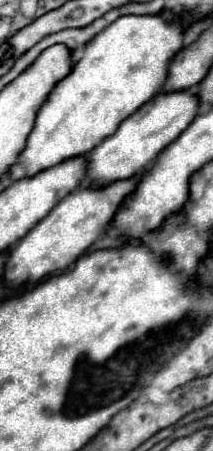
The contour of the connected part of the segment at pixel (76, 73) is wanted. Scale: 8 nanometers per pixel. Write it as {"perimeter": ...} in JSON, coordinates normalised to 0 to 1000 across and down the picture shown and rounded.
{"perimeter":[[[577,35],[465,71],[408,102],[390,124],[343,142],[333,160],[277,177],[211,226],[192,231],[127,319],[89,341],[80,364],[117,368],[117,390],[146,395],[221,373],[249,373],[324,350],[371,350],[418,341],[474,310],[540,297],[559,275],[643,248],[681,226],[700,226],[756,195],[784,173],[784,146],[812,120],[859,98],[859,53],[803,49],[803,40],[746,35]]]}

